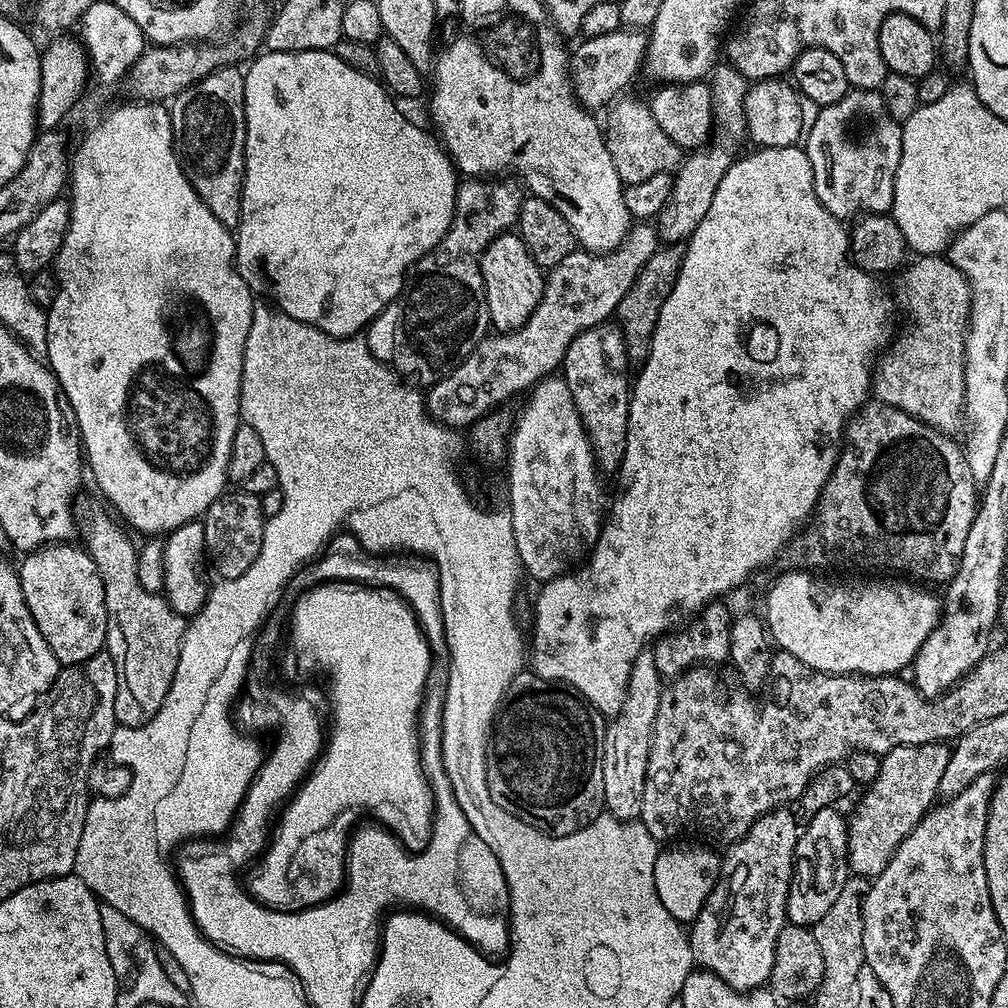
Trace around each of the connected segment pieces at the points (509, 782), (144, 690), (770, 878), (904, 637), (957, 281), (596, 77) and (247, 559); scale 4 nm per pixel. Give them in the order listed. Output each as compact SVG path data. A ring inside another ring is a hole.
M521 670L506 686L502 702L492 721L486 754L486 782L490 796L502 810L532 823L547 836L574 834L579 828L593 824L605 811L602 786L602 750L605 717L579 692L555 681L547 680L531 670Z
M77 499L74 511L82 536L84 532L83 547L98 566L102 590L106 594L104 642L118 670L118 694L114 698L116 722L119 727L133 728L150 722L150 718L162 710L162 702L166 702L170 682L174 682L178 670L178 654L188 620L175 612L161 593L143 588L138 580L137 545L132 545L121 521L99 499L96 500Z
M785 806L767 812L762 818L758 818L758 822L754 822L754 826L750 826L750 830L743 838L723 853L720 862L720 878L716 881L710 898L706 898L706 906L702 906L698 918L690 924L688 944L692 948L693 961L701 969L717 975L740 993L763 989L772 979L778 934L784 929L788 919L786 898L790 890L792 863L798 835L797 813L795 811L792 813L792 810L791 807Z
M812 570L788 571L792 572L778 577L773 582L772 589L768 592L768 601L764 604L762 616L766 621L769 637L777 649L790 653L794 658L798 658L798 662L806 662L806 666L810 666L819 672L829 672L831 676L891 676L903 673L903 668L905 671L918 654L922 642L926 642L926 638L940 625L941 597L937 593L935 596L934 593L927 592L924 589L927 587L921 586L919 583L909 582L904 578L884 578L888 580L852 580L849 584L839 584L836 580L823 580L820 577L823 575L817 574Z
M917 255L915 259L895 277L894 287L894 299L912 325L875 361L872 392L879 403L894 406L939 432L956 434L965 423L964 355L972 305L970 286L964 272L951 264L947 255Z
M621 26L617 32L598 34L598 38L584 38L581 44L571 49L568 61L568 75L571 76L576 89L576 98L589 110L603 109L611 105L625 91L624 88L644 68L644 55L648 52L648 36L643 31Z
M243 490L225 492L212 503L202 517L203 533L206 535L205 555L209 567L214 568L220 580L233 580L254 564L262 548L265 534L264 521L259 497Z

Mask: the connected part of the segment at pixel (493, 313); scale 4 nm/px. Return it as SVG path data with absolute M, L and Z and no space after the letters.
M515 231L502 233L480 259L480 273L486 290L486 306L491 327L496 330L515 330L530 318L544 293L545 273L534 262L530 250Z

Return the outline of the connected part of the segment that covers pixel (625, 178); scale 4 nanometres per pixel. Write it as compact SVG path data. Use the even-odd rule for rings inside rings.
M624 94L607 109L606 139L610 158L614 158L614 170L618 170L621 184L627 186L634 182L642 182L646 178L654 178L654 174L663 172L672 174L679 168L682 149L662 131L654 118L651 107L634 97Z

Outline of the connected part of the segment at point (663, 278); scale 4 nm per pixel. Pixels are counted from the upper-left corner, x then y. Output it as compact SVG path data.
M684 244L661 246L659 250L642 266L638 278L634 278L634 286L626 290L626 298L616 308L615 323L624 335L628 344L628 358L632 362L643 362L648 356L648 347L652 345L652 335L658 322L658 314L662 310L662 302L670 298L670 290L674 290L674 282L678 278L678 270L684 261Z

